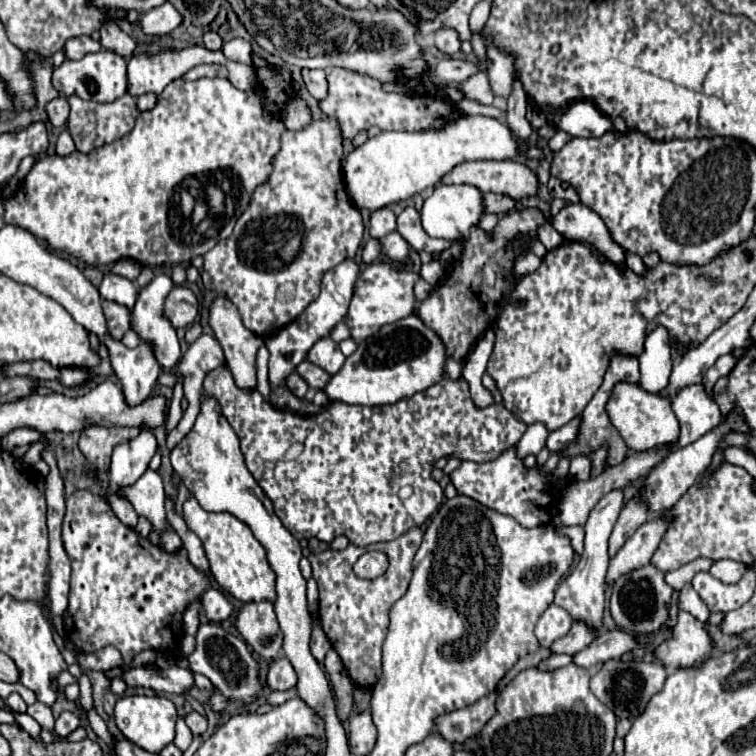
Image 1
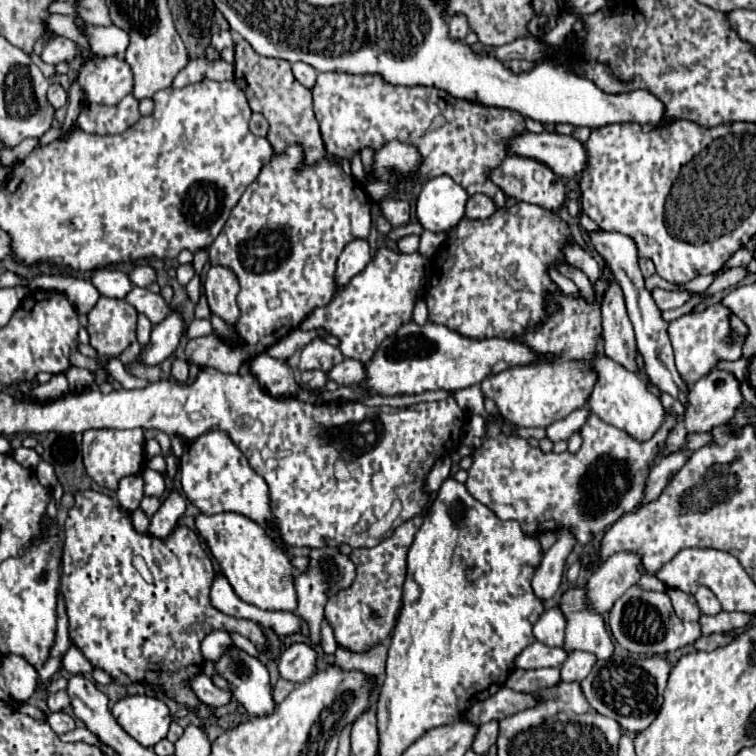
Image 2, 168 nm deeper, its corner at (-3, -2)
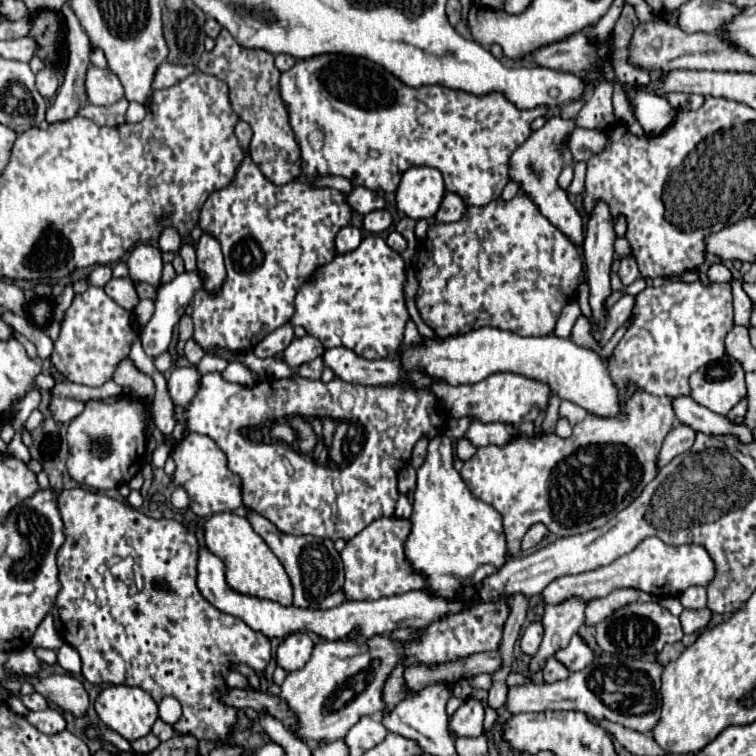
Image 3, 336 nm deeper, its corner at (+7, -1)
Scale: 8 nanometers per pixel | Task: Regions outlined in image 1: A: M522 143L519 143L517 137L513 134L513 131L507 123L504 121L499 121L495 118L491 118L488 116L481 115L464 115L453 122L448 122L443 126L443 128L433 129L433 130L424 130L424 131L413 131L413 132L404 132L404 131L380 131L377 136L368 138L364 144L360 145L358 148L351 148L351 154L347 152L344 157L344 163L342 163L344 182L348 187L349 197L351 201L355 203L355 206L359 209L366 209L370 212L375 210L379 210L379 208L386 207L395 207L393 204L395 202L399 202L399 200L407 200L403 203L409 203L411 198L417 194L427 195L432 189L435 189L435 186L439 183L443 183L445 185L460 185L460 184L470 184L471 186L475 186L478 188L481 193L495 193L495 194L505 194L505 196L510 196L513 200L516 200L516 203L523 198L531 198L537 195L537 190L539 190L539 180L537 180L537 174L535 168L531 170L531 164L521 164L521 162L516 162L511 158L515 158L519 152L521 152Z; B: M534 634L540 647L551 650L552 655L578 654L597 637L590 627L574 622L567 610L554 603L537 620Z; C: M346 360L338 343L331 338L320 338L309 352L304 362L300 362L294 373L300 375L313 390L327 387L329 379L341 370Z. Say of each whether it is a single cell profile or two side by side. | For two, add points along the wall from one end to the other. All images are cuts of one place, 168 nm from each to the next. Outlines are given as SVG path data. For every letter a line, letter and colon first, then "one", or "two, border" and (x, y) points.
A: two, border (510, 159), (462, 161), (455, 165), (440, 180), (441, 182)
B: two, border (574, 623), (570, 626), (567, 633), (558, 637), (548, 648)
C: two, border (306, 360), (319, 366), (332, 374)

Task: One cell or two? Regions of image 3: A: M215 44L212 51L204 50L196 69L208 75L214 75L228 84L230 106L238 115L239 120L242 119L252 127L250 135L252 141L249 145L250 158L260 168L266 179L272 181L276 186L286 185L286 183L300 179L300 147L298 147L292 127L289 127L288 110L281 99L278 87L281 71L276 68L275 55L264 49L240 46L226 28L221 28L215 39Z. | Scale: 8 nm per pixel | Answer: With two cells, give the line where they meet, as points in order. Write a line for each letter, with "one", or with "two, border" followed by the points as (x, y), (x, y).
A: one

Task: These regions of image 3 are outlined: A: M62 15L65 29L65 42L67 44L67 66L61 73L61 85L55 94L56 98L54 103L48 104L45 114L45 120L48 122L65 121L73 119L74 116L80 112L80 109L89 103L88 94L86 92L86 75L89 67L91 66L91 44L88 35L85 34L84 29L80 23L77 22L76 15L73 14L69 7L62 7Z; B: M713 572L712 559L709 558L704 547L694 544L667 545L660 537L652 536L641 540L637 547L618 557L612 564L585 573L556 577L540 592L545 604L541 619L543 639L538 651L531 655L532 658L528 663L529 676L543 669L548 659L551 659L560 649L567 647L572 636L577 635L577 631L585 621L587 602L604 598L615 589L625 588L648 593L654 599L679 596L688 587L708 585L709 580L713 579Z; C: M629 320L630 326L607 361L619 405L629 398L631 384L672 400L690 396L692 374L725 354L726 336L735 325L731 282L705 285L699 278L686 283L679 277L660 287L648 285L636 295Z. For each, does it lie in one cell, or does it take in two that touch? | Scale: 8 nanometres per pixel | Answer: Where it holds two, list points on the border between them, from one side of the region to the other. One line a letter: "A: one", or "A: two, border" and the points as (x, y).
A: one
B: two, border (586, 602), (583, 599), (573, 597), (567, 598), (555, 605), (548, 604), (545, 606)
C: one

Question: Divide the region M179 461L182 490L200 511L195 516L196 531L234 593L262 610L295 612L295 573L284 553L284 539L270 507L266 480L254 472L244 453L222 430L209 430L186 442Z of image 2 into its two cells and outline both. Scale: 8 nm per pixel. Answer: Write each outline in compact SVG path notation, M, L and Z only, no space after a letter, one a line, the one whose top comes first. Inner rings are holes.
M209 430L207 434L186 442L186 450L179 457L180 482L189 502L203 514L235 512L260 524L271 540L283 551L284 539L270 507L270 492L266 480L254 472L240 448L230 435L222 430Z
M235 512L195 516L196 531L239 598L269 611L295 612L297 597L291 560L260 524Z

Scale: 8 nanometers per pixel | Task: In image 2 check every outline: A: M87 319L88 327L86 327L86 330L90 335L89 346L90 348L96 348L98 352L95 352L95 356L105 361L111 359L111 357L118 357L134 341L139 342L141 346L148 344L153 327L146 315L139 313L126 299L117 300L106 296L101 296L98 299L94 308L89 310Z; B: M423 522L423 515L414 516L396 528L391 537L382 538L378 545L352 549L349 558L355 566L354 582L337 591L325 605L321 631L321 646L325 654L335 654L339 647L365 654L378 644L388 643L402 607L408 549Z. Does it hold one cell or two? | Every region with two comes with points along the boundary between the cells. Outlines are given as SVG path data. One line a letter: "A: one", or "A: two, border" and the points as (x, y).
A: two, border (138, 312), (136, 315), (137, 340)
B: two, border (325, 618), (332, 629), (335, 642), (339, 646)

